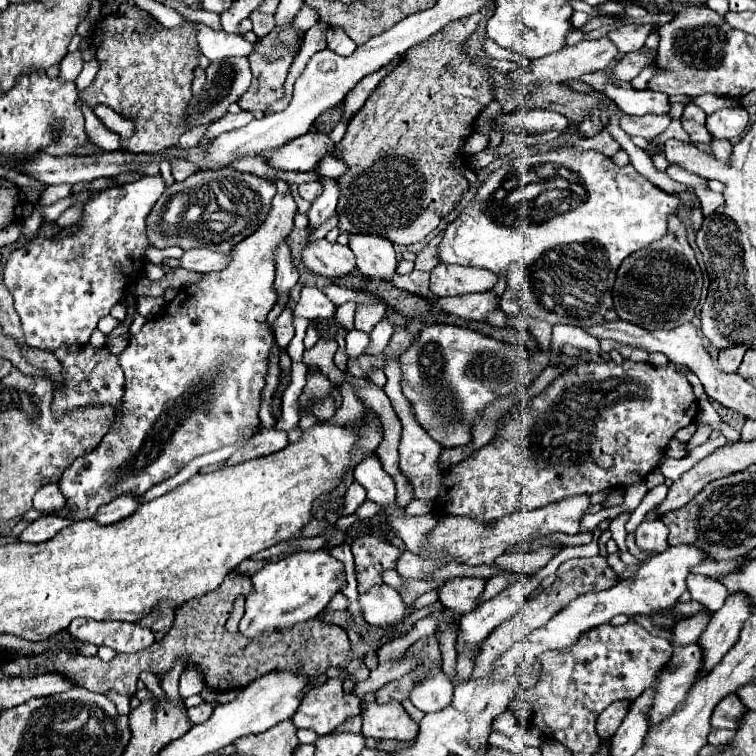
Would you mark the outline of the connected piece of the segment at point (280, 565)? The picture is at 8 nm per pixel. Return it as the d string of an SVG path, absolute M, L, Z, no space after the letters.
M328 550L296 552L284 560L268 562L250 580L252 592L246 596L246 612L240 620L240 632L246 638L260 638L272 630L290 630L290 626L318 616L346 584L344 564L332 558Z

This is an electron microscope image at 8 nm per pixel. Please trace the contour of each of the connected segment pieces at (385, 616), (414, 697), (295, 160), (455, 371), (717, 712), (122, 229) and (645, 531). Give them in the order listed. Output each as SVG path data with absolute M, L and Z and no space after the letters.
M386 584L370 588L368 594L360 594L360 606L364 610L364 620L372 626L392 626L410 614L400 594Z
M432 668L410 692L410 700L422 712L438 712L450 706L454 684L442 668Z
M314 132L298 136L286 146L278 146L278 150L270 150L270 154L260 154L266 164L278 170L294 170L294 172L312 172L318 168L326 154L334 154L336 144L330 134Z
M428 326L400 356L402 392L412 404L418 424L442 448L466 446L472 440L472 426L482 420L486 406L536 380L536 374L528 368L530 358L532 354L524 346L506 344L470 328Z
M736 694L726 696L722 702L718 702L718 706L714 708L714 714L710 718L712 728L728 728L734 730L738 718L746 712L746 706L742 706L742 702L738 702Z
M144 176L142 180L96 192L84 204L80 222L72 226L76 228L74 232L68 234L68 228L62 228L58 232L60 238L36 236L8 256L4 282L14 296L14 306L20 314L28 346L56 350L62 344L86 344L90 340L98 320L108 316L112 306L122 300L138 278L142 278L140 272L144 272L144 252L150 248L146 236L146 218L156 200L162 196L164 188L162 176Z
M660 520L642 522L642 524L636 528L634 536L636 536L638 548L642 548L642 550L656 550L656 552L666 550L668 528L666 528Z

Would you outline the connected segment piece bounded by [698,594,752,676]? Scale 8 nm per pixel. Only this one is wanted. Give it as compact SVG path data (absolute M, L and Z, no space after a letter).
M742 594L726 598L726 604L718 612L714 612L706 630L698 638L698 644L704 650L700 676L706 676L714 668L714 664L718 664L720 658L734 646L750 614L752 614L752 604Z

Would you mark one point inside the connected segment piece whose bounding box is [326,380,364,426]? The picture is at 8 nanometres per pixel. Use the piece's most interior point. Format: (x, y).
(352, 410)

